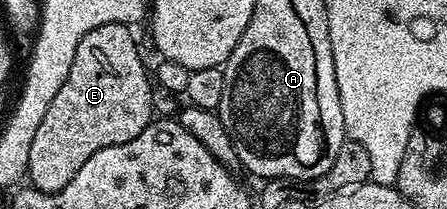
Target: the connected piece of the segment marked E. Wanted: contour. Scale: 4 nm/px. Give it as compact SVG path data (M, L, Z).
M105 24L96 26L96 30L88 30L88 34L80 38L80 46L76 46L76 58L72 58L72 70L68 70L68 78L64 78L64 86L60 86L56 98L48 102L48 111L44 113L44 119L32 138L32 150L28 150L26 174L36 190L64 190L64 186L76 178L80 166L84 166L84 162L88 162L96 150L132 142L132 138L136 138L136 134L143 132L155 119L154 96L150 93L152 76L148 68L146 72L146 64L138 53L138 44L130 31L125 24Z

